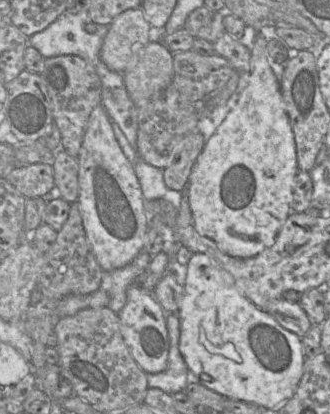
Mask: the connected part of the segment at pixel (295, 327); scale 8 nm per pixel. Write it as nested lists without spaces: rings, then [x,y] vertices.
[[[283,298],[273,299],[264,305],[263,311],[269,313],[283,328],[300,338],[311,327],[311,322],[299,303],[292,303]]]

